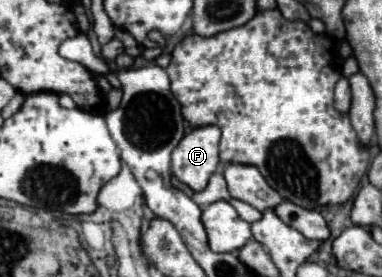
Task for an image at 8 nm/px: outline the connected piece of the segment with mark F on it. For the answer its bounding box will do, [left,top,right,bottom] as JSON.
[172,124,220,192]

